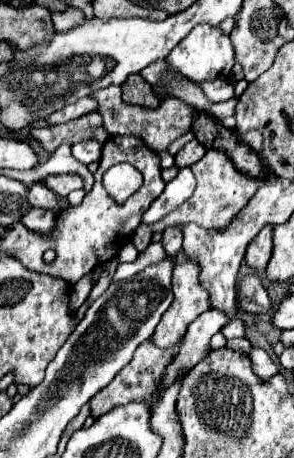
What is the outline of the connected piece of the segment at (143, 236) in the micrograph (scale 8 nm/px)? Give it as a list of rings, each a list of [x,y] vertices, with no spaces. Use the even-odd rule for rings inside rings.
[[[208,149],[206,155],[192,165],[192,171],[194,171],[196,181],[198,181],[194,195],[188,201],[184,201],[178,209],[168,213],[162,221],[158,221],[154,225],[140,225],[136,229],[132,243],[136,245],[139,252],[144,251],[152,242],[154,232],[163,232],[169,226],[193,222],[198,223],[204,229],[226,229],[232,223],[232,219],[248,205],[248,201],[252,199],[252,195],[258,191],[258,187],[262,183],[262,179],[248,177],[242,171],[238,173],[232,159],[222,149]]]

